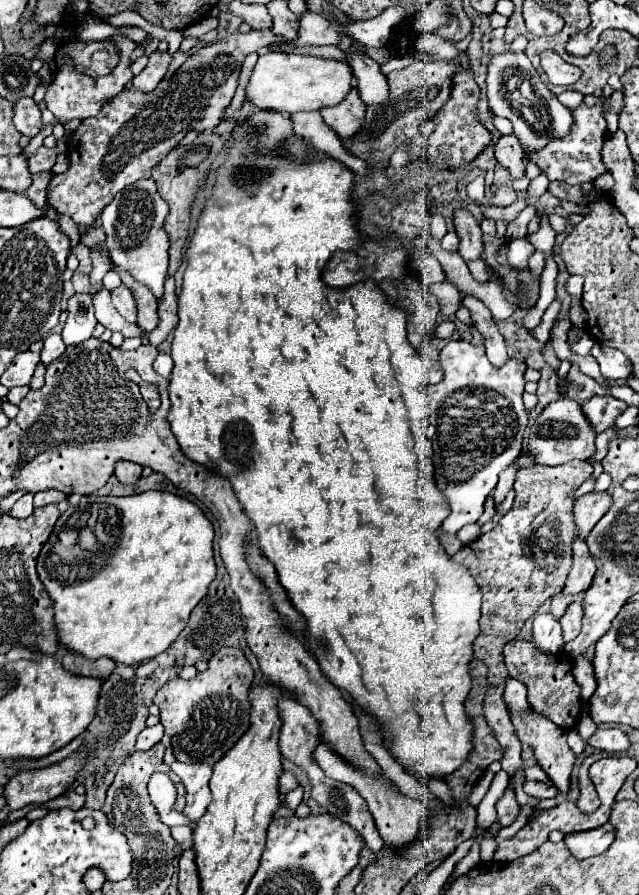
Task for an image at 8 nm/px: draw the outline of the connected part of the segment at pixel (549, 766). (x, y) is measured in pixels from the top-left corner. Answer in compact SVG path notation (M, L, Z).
M528 711L522 717L512 717L512 723L518 739L534 749L538 765L546 771L550 781L558 791L568 793L576 755L566 743L566 731L558 731L558 727L554 727L544 715L534 711Z

